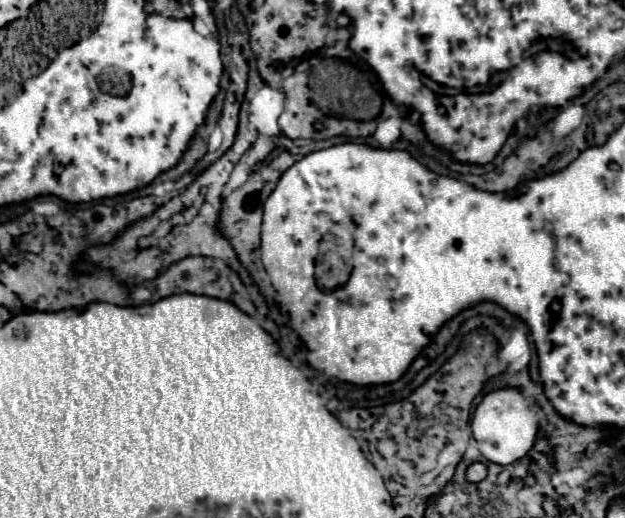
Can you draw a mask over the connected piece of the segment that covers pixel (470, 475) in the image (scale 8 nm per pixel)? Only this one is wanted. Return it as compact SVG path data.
M476 462L476 464L470 464L470 466L468 466L468 470L466 470L466 480L468 480L468 482L480 482L480 480L486 478L486 474L488 474L488 468L486 468L484 464Z

